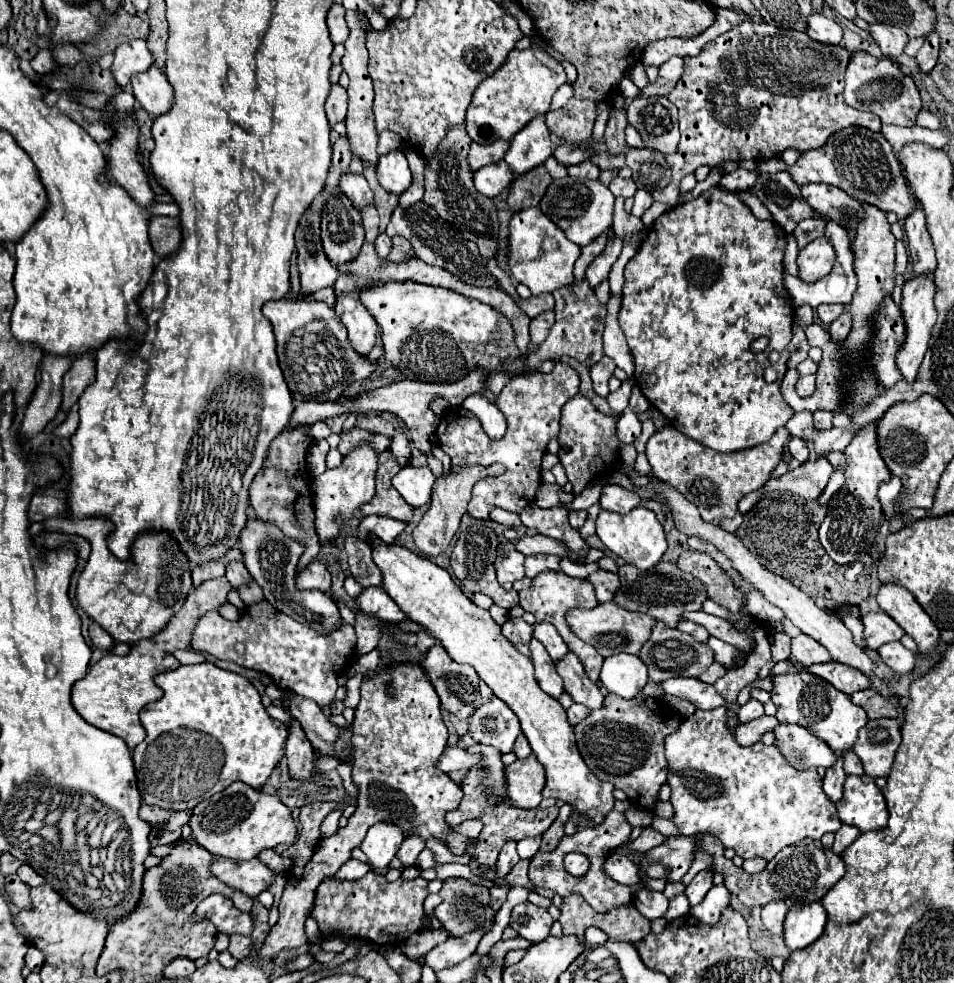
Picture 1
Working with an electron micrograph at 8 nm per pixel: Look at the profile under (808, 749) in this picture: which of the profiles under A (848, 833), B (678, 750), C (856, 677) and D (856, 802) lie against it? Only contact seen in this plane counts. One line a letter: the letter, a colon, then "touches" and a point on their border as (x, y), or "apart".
A: apart
B: touches (789, 763)
C: apart
D: apart

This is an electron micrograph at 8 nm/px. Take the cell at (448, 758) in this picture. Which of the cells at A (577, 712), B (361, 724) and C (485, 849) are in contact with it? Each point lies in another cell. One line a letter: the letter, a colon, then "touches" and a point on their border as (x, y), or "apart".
A: apart
B: touches (438, 760)
C: touches (477, 765)

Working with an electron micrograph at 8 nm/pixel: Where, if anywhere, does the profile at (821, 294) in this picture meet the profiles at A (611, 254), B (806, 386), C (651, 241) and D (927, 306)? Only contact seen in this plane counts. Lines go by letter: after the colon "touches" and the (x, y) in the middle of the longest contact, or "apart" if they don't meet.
A: apart
B: apart
C: touches (788, 290)
D: apart

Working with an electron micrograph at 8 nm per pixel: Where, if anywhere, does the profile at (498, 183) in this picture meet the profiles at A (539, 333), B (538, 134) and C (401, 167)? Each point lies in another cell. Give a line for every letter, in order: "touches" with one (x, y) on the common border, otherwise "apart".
A: apart
B: touches (509, 167)
C: apart

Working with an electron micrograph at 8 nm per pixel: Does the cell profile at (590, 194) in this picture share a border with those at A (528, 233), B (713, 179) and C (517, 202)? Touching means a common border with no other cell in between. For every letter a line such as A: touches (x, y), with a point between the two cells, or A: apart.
A: touches (558, 227)
B: apart
C: touches (544, 192)

